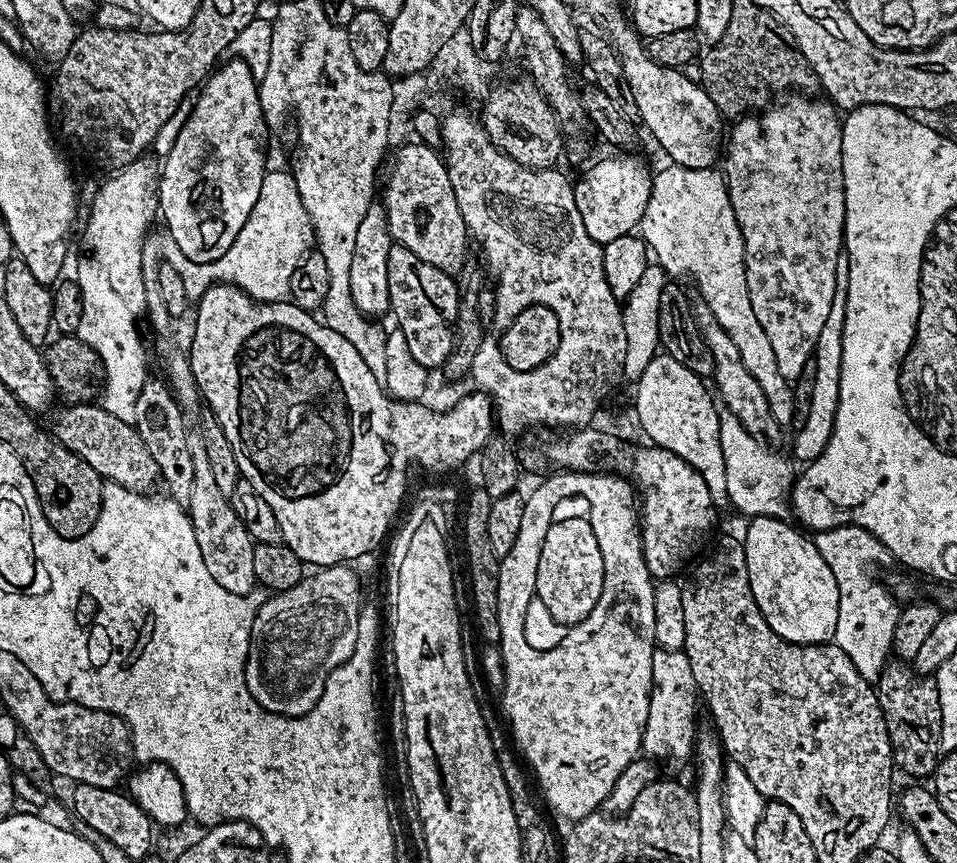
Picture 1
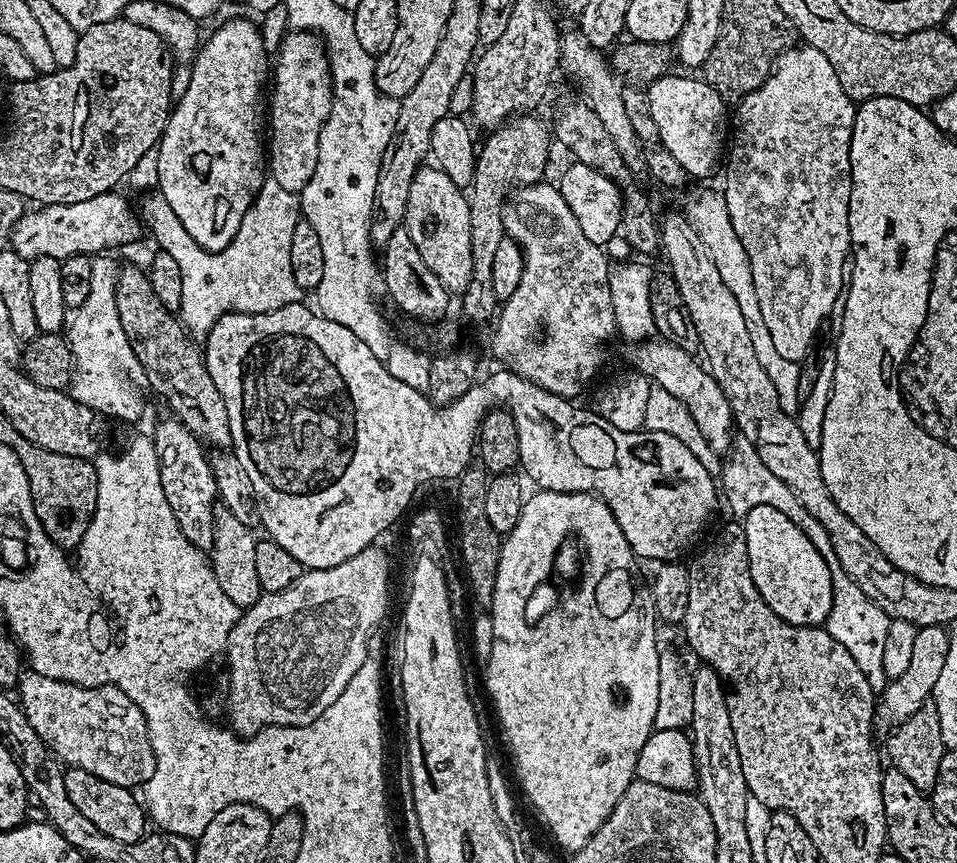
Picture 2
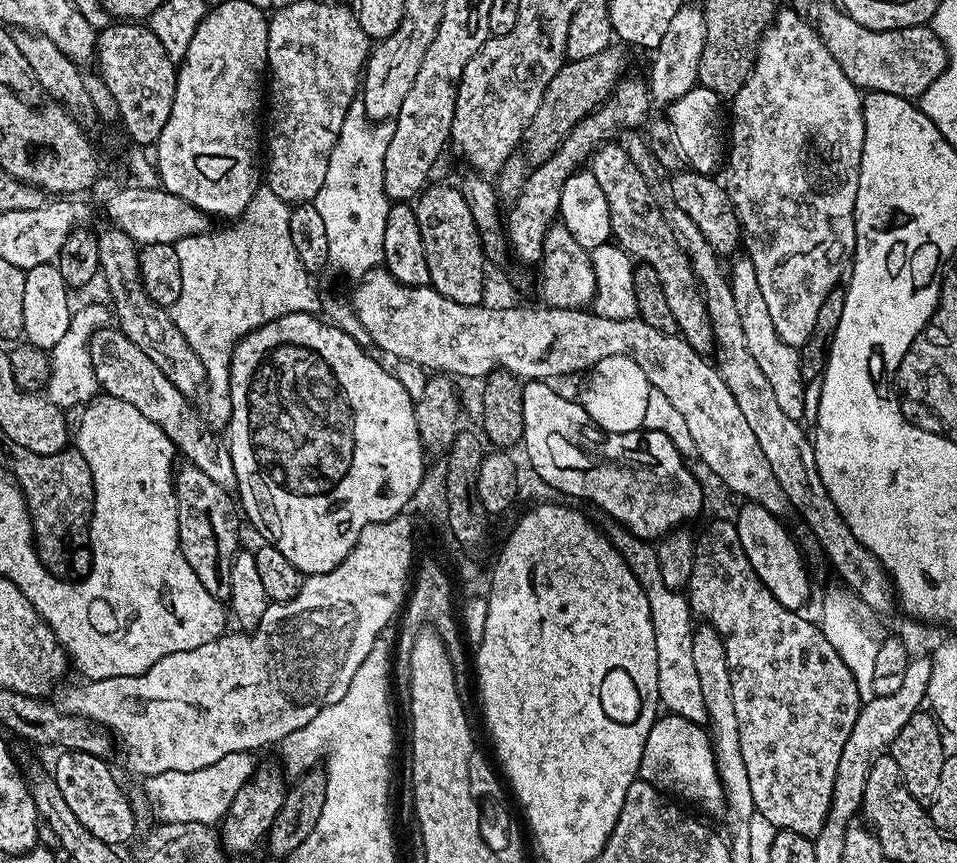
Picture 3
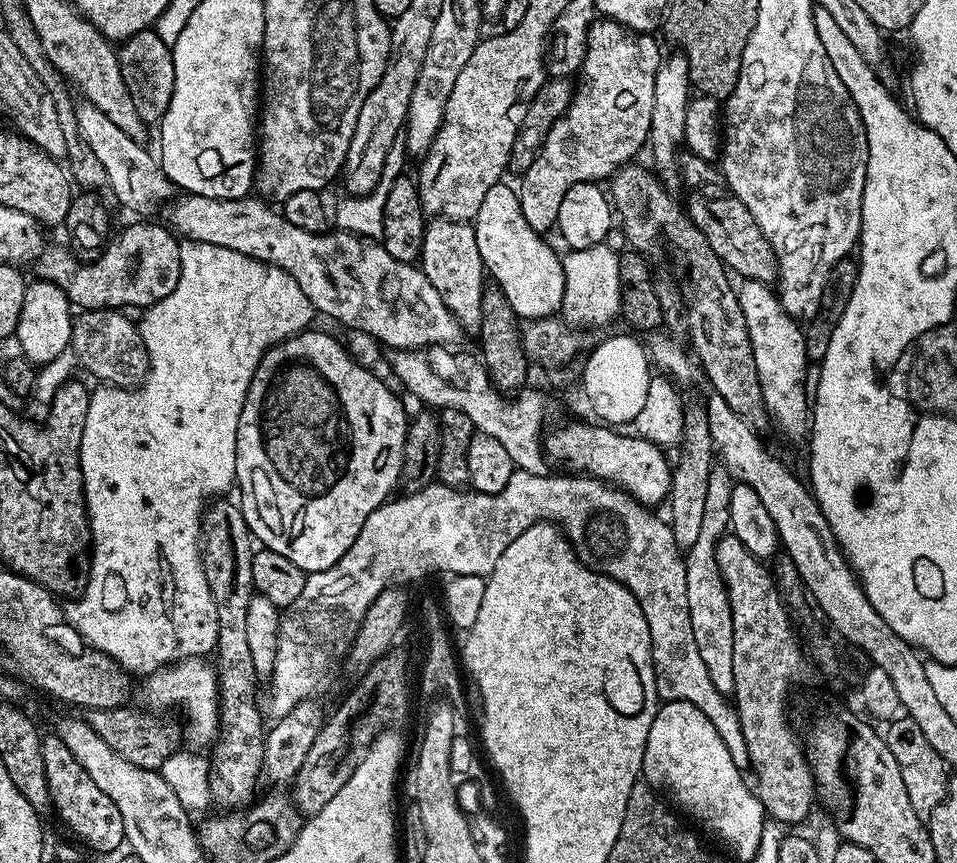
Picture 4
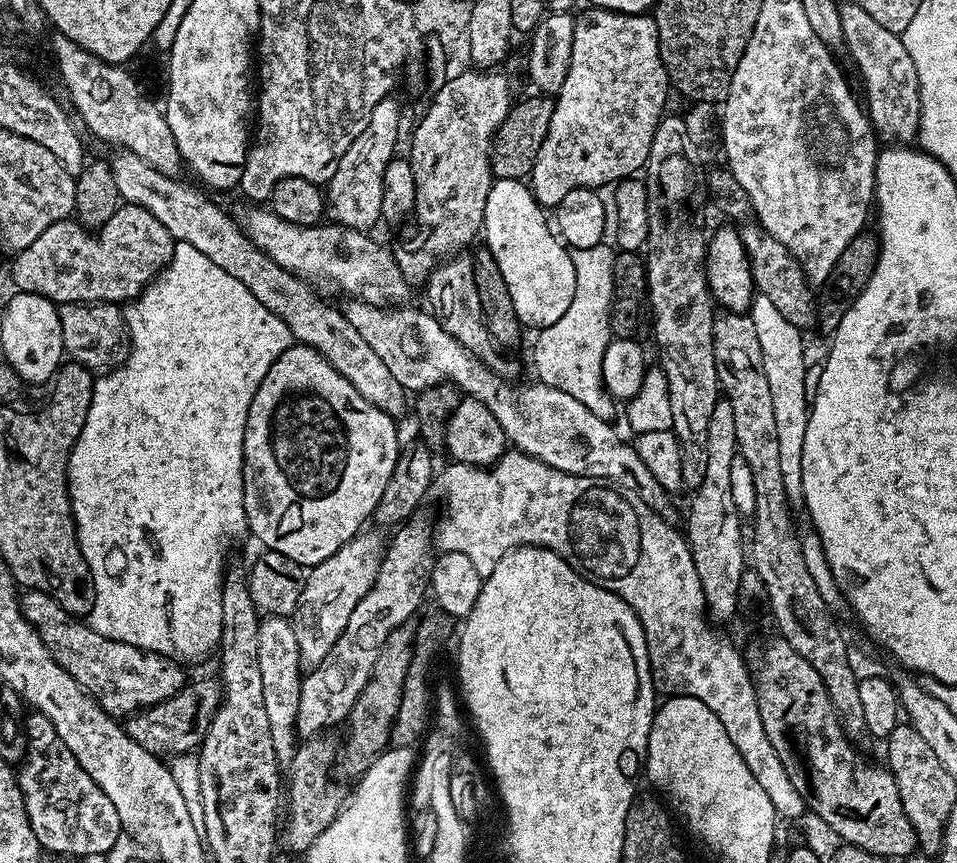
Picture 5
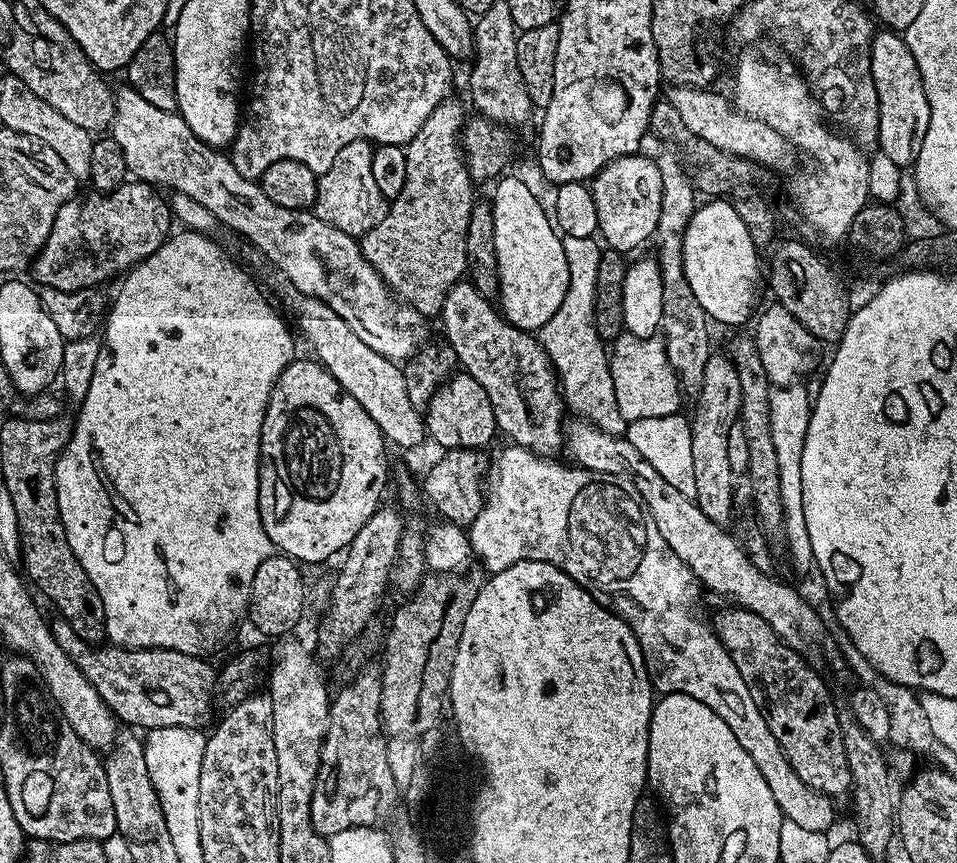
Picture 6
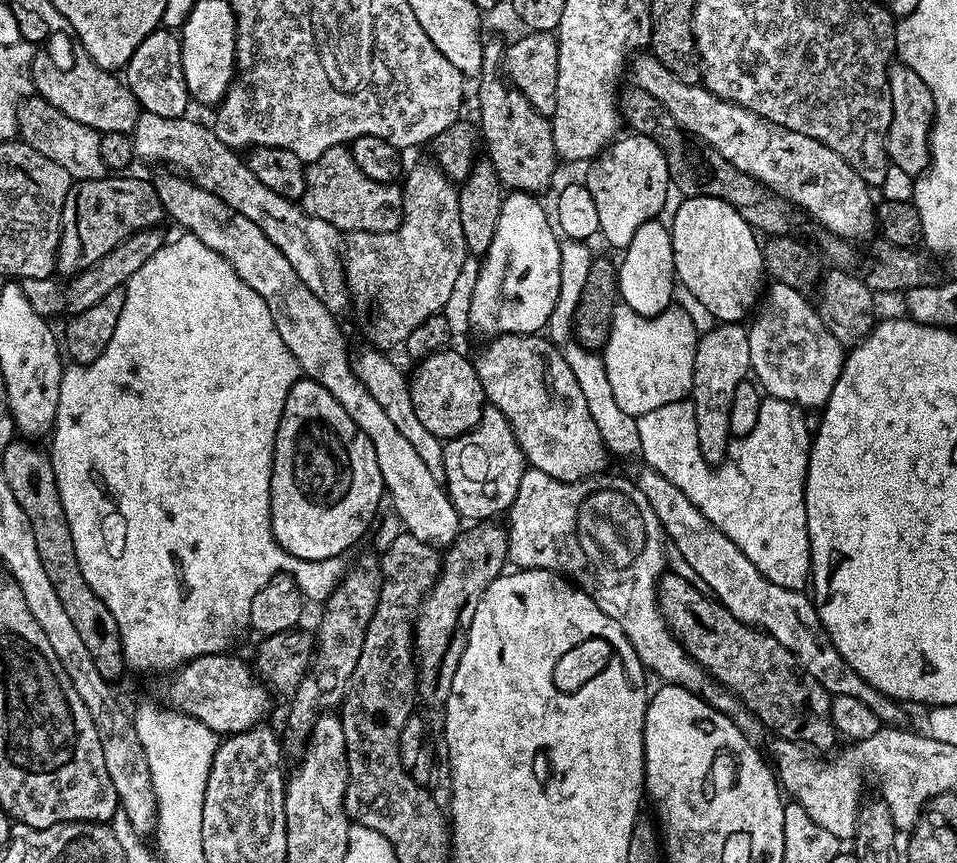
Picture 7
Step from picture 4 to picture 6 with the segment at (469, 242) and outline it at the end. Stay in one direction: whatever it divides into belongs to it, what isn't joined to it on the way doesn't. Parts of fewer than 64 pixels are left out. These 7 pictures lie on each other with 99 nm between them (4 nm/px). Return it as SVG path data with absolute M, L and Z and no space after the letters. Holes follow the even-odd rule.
M470 282L458 283L450 289L438 320L439 323L444 323L443 339L447 340L450 346L454 346L459 367L472 376L474 382L482 386L482 390L486 390L486 398L490 398L490 406L494 406L497 429L503 435L505 432L512 439L509 441L517 448L525 448L539 456L555 457L559 448L561 451L562 441L566 436L566 405L552 360L539 339L531 331L515 328L508 323L494 307L493 301L478 294L478 290Z

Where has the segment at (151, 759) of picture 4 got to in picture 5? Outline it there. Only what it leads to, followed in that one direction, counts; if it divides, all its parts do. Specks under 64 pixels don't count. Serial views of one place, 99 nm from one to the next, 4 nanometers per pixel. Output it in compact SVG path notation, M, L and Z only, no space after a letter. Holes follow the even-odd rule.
M219 679L185 683L184 687L166 702L142 708L127 717L127 734L130 738L134 738L134 742L138 742L138 746L161 758L195 753L206 738L208 727L219 710L223 698L224 689Z

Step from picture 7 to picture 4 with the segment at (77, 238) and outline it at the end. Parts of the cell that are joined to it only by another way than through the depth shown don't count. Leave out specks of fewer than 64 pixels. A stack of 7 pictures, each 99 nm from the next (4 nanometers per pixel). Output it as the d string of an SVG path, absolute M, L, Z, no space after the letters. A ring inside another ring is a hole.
M132 224L129 228L122 229L117 240L116 237L109 239L104 245L99 255L93 259L97 259L93 264L79 264L76 261L77 253L67 247L45 247L35 257L35 275L58 286L68 295L73 305L81 304L79 307L84 310L116 310L121 306L125 309L147 310L152 304L166 298L166 294L170 294L174 286L178 286L181 241L161 224Z

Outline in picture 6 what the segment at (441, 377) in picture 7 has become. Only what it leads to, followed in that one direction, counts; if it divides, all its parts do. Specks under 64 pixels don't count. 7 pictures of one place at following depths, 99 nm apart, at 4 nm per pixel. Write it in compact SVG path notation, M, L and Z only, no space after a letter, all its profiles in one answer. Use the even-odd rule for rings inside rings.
M460 370L449 379L448 383L442 385L434 394L434 398L428 404L427 412L423 413L424 426L430 440L436 444L441 444L441 449L487 449L487 444L495 436L498 436L496 419L494 418L494 406L490 406L490 398L486 398L486 390L474 382L474 378L467 372Z

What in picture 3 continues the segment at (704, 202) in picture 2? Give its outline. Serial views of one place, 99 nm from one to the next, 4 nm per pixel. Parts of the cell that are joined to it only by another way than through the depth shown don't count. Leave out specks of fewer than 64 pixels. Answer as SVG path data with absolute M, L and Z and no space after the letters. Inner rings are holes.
M740 258L732 272L730 268L730 283L734 306L738 306L738 318L742 318L742 334L746 334L746 342L750 354L754 354L754 362L758 362L762 374L766 374L770 381L778 407L785 414L790 414L790 418L803 421L806 410L805 382L799 373L799 351L778 338L778 330L774 330L774 322L770 322L770 310L766 310L766 301L762 298L762 289L758 287L758 274L754 274L754 266L748 259Z

